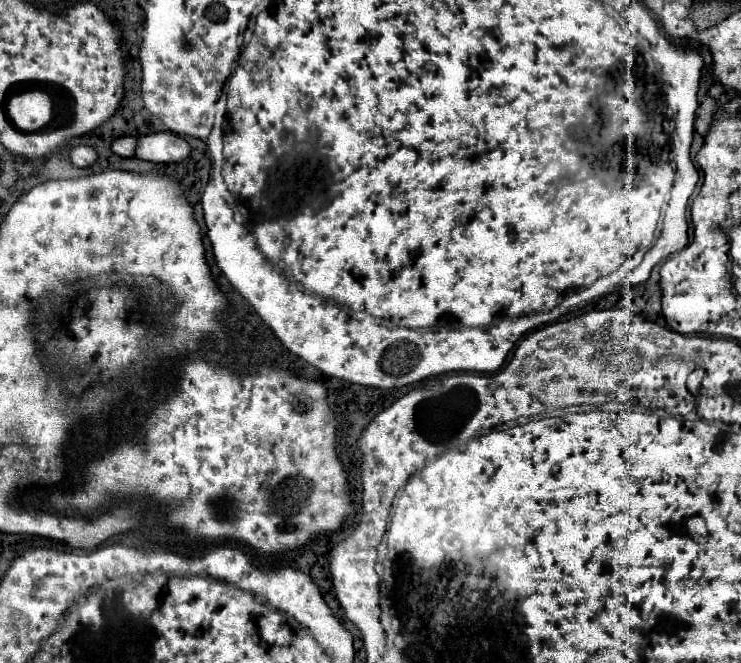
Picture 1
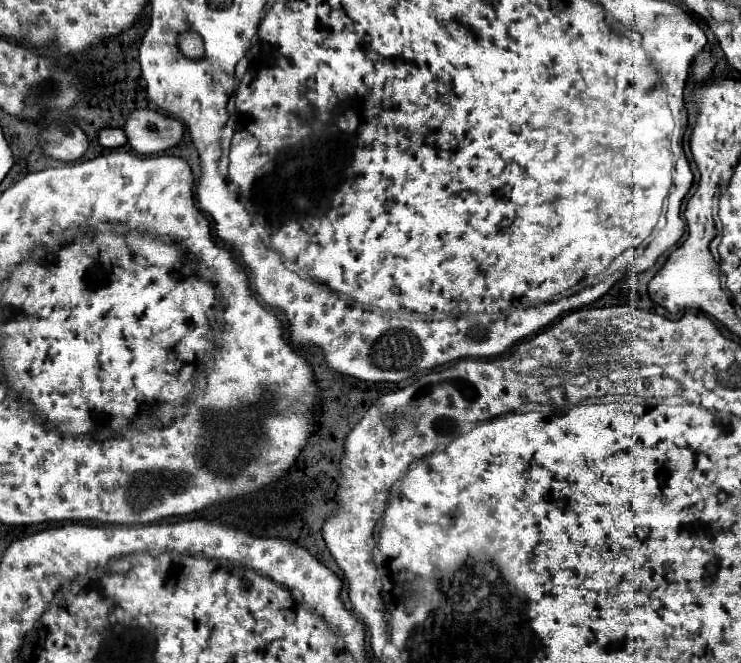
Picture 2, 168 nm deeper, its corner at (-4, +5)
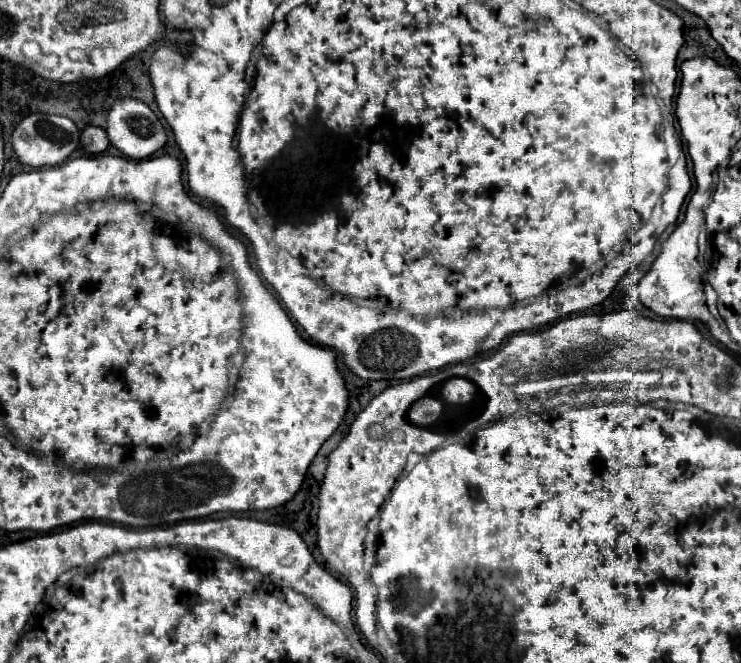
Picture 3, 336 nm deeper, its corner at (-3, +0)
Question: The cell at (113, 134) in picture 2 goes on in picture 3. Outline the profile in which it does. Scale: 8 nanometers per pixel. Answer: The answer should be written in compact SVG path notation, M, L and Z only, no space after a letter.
M86 126L82 130L82 146L86 152L90 154L102 154L108 146L110 146L110 140L108 140L108 134L104 128L98 128L98 126Z

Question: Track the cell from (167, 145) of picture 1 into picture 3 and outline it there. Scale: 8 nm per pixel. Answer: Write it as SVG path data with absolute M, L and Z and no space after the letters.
M120 98L114 102L114 106L108 112L106 132L112 146L116 146L126 158L132 158L132 160L144 160L152 156L156 150L160 150L168 142L166 128L158 120L158 116L144 102L134 98Z

